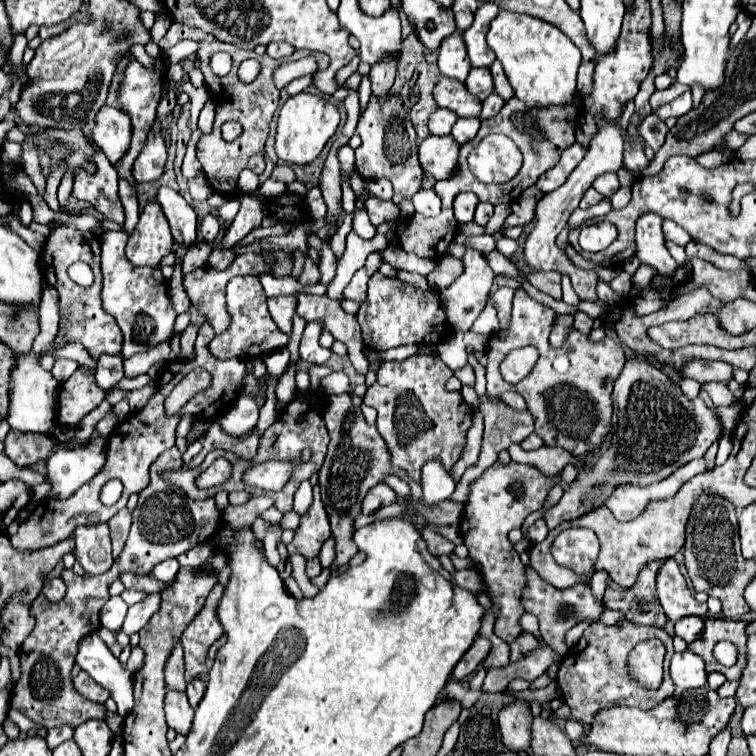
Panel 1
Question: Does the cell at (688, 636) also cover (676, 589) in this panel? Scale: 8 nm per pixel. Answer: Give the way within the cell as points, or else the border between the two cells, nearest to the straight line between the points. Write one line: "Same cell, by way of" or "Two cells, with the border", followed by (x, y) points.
Two cells, with the border (675, 622), (678, 622), (681, 618), (685, 618), (685, 616), (695, 615), (700, 616), (700, 618), (704, 618)

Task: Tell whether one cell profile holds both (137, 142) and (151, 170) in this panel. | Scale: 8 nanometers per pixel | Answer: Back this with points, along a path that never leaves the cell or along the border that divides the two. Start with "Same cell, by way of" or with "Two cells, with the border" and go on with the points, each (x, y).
Two cells, with the border (136, 182), (135, 179), (132, 179), (132, 165), (135, 162), (135, 158), (139, 155), (140, 149), (143, 147), (147, 132), (152, 129)

